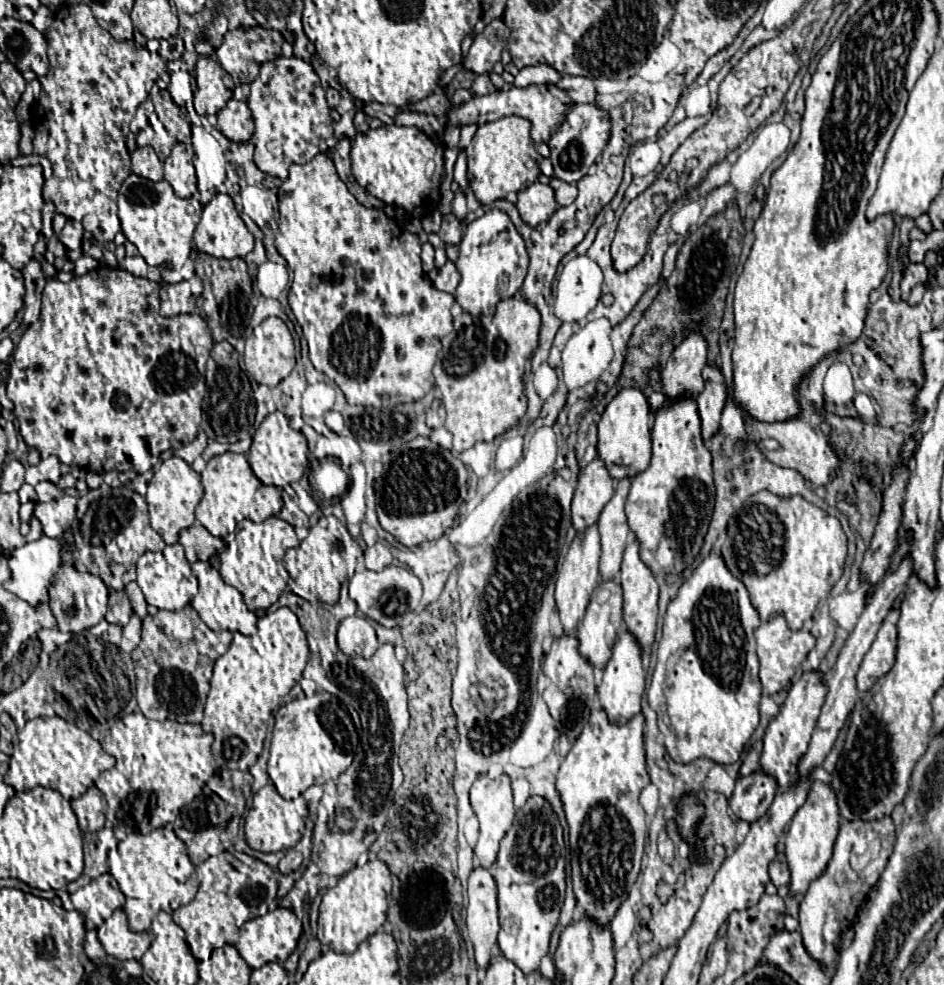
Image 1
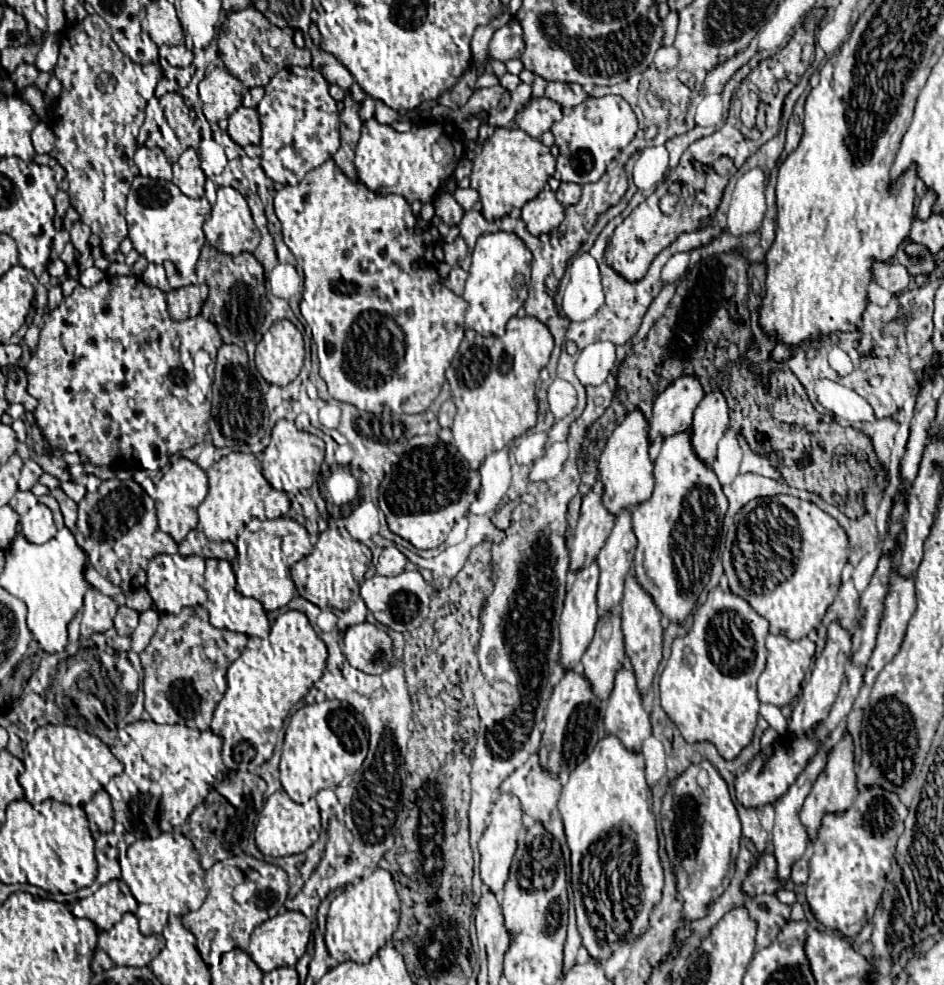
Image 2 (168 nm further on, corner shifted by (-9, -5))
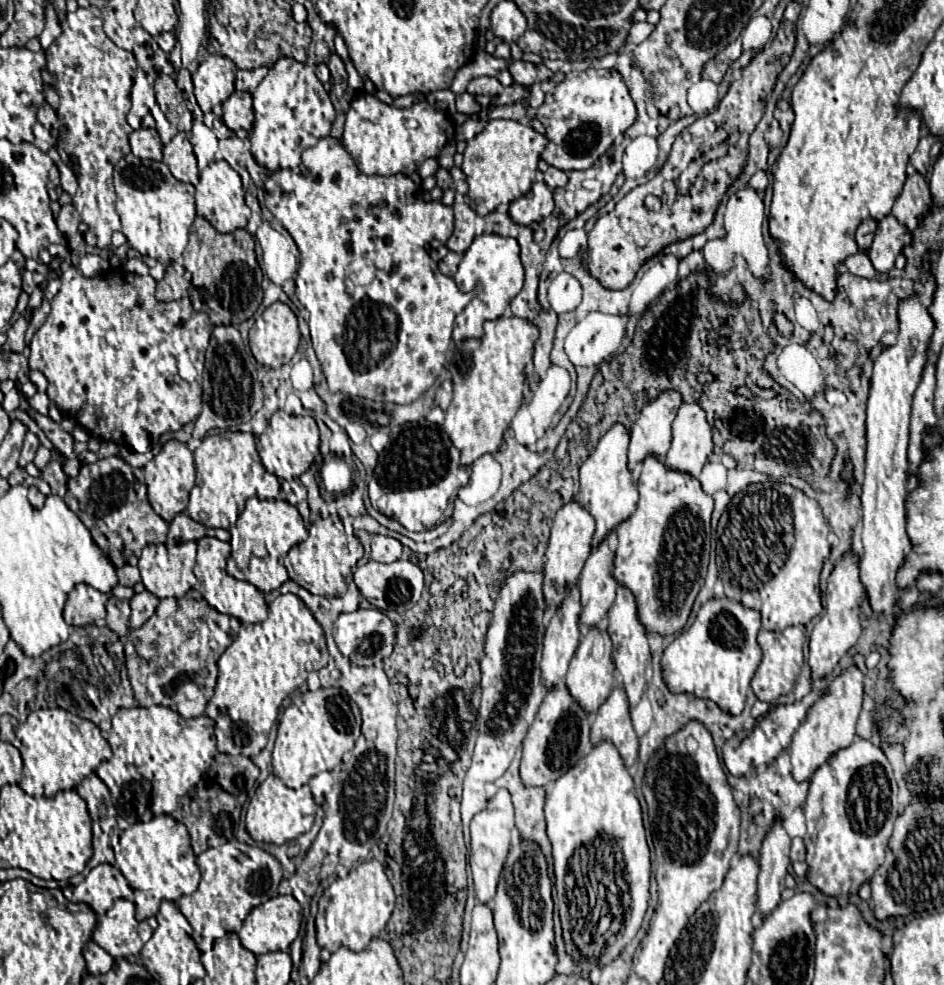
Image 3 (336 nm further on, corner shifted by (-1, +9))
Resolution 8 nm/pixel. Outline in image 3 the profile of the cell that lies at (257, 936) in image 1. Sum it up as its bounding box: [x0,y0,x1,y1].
[240,896,302,956]

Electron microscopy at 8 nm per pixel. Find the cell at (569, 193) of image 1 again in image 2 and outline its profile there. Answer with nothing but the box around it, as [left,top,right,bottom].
[556,182,580,204]

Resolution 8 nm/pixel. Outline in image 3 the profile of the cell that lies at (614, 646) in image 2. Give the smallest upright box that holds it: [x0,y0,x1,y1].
[566,626,616,712]

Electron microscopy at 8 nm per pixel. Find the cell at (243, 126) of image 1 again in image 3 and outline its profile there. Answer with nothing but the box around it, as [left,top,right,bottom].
[222,92,254,132]

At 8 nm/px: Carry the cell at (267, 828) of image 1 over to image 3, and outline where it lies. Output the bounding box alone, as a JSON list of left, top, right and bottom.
[246,774,316,844]

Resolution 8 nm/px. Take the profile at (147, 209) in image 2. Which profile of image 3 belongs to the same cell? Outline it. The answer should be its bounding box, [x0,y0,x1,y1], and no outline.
[114,154,196,266]

